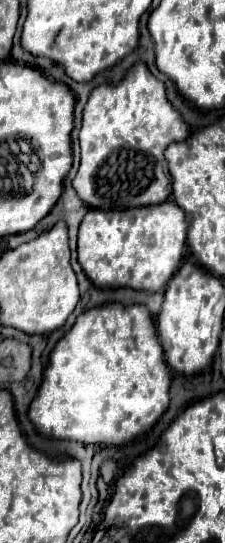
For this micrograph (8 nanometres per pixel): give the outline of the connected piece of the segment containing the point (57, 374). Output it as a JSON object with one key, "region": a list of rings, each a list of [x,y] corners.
{"region":[[[105,304],[83,312],[65,338],[55,344],[43,382],[27,416],[39,434],[55,440],[73,440],[93,446],[121,446],[153,428],[163,416],[169,406],[171,380],[149,310],[139,304],[127,308],[121,304]]]}

